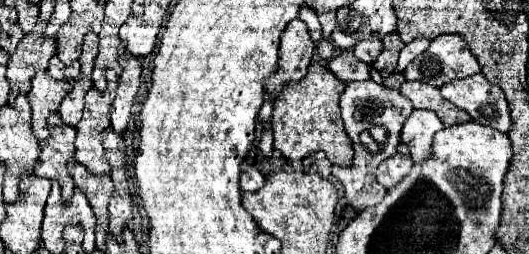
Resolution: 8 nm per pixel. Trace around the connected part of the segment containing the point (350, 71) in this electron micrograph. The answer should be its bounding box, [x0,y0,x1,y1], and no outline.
[328,51,370,83]

